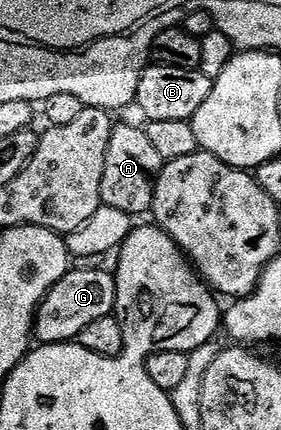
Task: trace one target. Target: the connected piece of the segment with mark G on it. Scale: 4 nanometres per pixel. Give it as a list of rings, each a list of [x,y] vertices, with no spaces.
[[[79,266],[76,270],[68,270],[62,278],[48,290],[47,296],[39,303],[35,312],[33,336],[39,344],[66,344],[78,341],[81,330],[89,326],[89,322],[97,322],[97,318],[105,318],[115,311],[115,277],[110,271],[102,272],[95,266]]]

